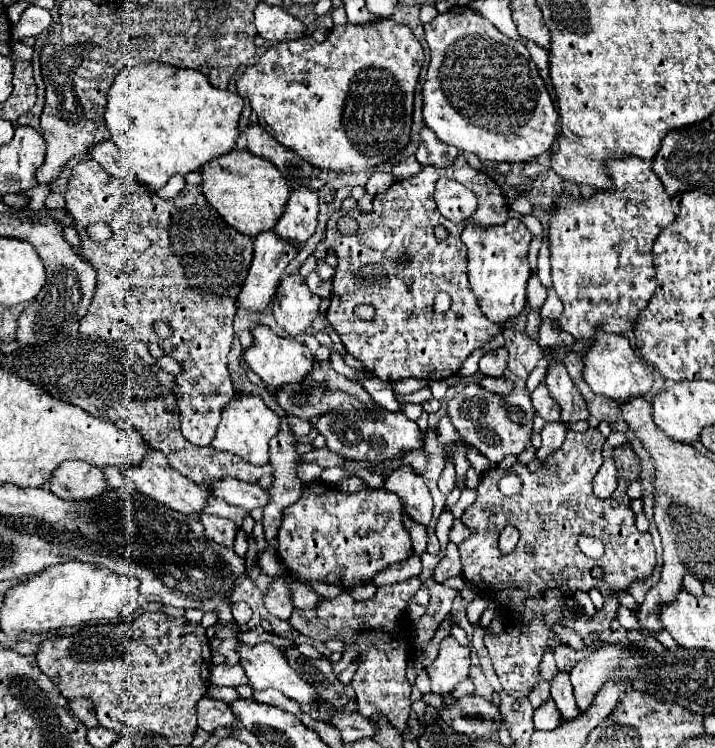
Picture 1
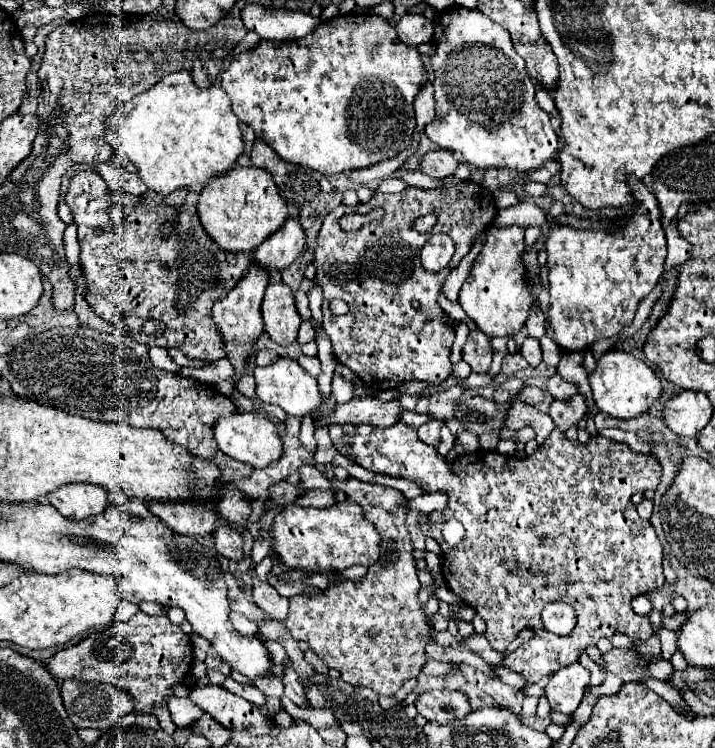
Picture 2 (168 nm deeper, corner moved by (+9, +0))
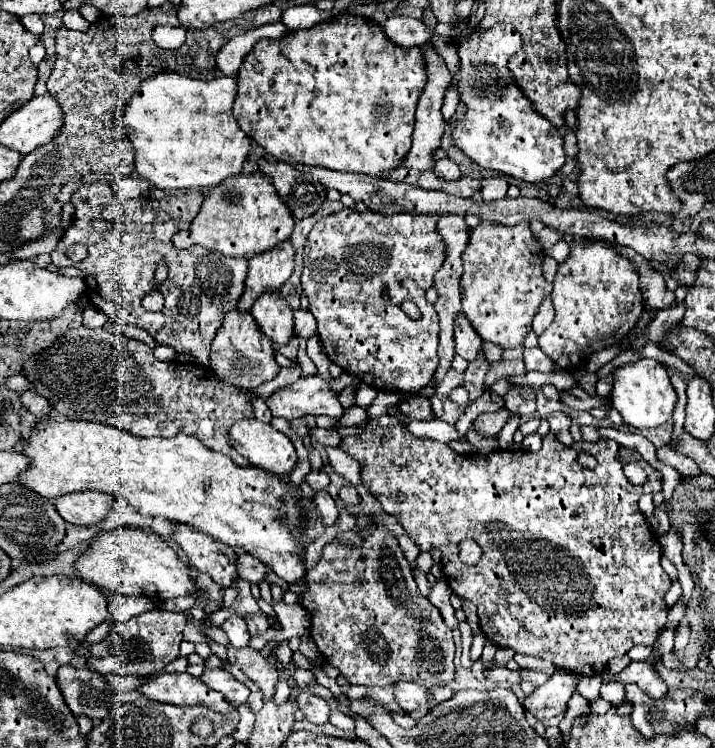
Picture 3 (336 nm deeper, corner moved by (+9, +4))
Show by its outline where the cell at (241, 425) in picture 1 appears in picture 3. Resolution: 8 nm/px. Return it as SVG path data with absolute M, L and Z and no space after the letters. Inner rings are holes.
M257 419L239 421L231 427L231 445L255 467L289 475L297 465L297 453L287 435Z

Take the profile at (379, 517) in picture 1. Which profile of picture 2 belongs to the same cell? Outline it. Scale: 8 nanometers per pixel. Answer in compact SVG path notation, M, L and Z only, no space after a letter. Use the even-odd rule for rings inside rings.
M351 499L335 503L325 509L285 505L281 513L273 519L271 525L273 549L281 555L283 563L289 569L303 571L343 571L353 565L375 565L381 557L381 541L373 523L365 521L359 505L353 505Z

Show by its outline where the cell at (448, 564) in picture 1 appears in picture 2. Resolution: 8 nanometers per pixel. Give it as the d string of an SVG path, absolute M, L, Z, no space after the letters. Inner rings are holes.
M313 465L299 469L301 485L307 489L333 489L345 491L349 499L359 503L369 521L375 523L381 535L381 557L369 567L367 575L359 581L343 581L341 585L329 587L323 595L301 597L295 595L289 605L287 619L281 625L291 633L295 641L307 641L311 649L327 663L337 669L341 679L353 687L369 687L377 695L393 697L407 677L417 677L425 657L425 643L437 641L441 645L453 645L455 637L447 631L431 631L425 619L423 607L417 603L421 589L417 569L413 563L413 545L405 519L409 515L407 497L393 487L379 487L357 481L353 477L339 481L321 475Z

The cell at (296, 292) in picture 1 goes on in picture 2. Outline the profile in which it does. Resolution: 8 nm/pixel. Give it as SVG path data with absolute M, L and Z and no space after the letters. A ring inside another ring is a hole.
M283 281L267 285L261 313L265 321L265 331L275 343L289 345L297 339L297 331L303 321L297 311L295 293Z

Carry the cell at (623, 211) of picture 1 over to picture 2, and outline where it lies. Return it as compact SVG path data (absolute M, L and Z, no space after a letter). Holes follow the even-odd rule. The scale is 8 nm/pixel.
M627 177L629 181L629 189L633 193L633 211L629 217L623 219L613 219L613 227L601 227L601 229L575 229L571 225L555 225L551 229L551 235L545 241L545 251L547 251L547 267L549 267L549 295L551 295L551 307L549 307L549 317L551 317L551 325L555 331L555 343L561 345L561 349L567 351L581 351L591 347L595 341L599 339L607 339L607 337L617 337L625 327L629 327L633 323L637 305L655 289L655 285L659 283L661 275L663 275L663 265L665 265L665 257L667 257L667 243L665 243L665 231L661 225L661 207L657 205L657 197L643 185L641 179L637 177Z

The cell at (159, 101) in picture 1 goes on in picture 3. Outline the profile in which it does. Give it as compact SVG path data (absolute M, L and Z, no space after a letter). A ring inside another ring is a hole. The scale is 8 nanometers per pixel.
M157 73L143 81L125 109L125 131L135 149L135 171L157 189L211 187L243 169L251 139L233 119L235 77L197 81L177 73Z

